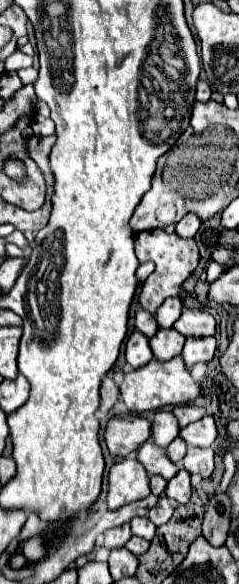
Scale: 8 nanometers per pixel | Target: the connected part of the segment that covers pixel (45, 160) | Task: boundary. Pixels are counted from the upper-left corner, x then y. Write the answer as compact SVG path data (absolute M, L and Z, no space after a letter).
M50 135L50 137L30 137L28 139L28 151L32 155L32 159L42 165L42 171L46 175L46 179L54 179L52 171L50 171L50 151L52 151L52 145L56 143L56 135Z

